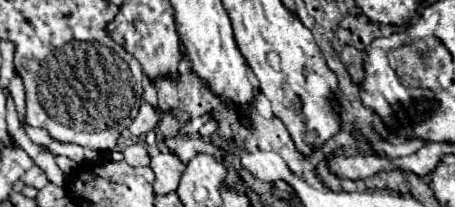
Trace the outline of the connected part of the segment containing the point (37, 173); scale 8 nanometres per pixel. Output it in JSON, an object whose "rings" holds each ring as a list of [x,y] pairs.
{"rings":[[[31,167],[29,171],[25,171],[25,175],[21,177],[21,181],[25,183],[25,185],[31,185],[31,187],[35,187],[35,189],[41,189],[41,187],[45,187],[47,183],[49,183],[49,179],[47,179],[47,175],[45,175],[45,171],[41,169],[41,167]]]}

